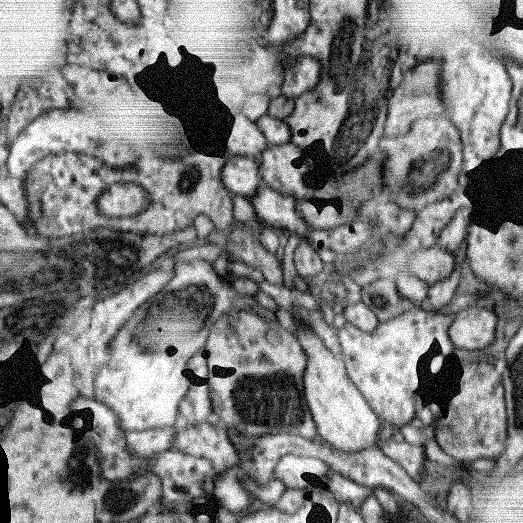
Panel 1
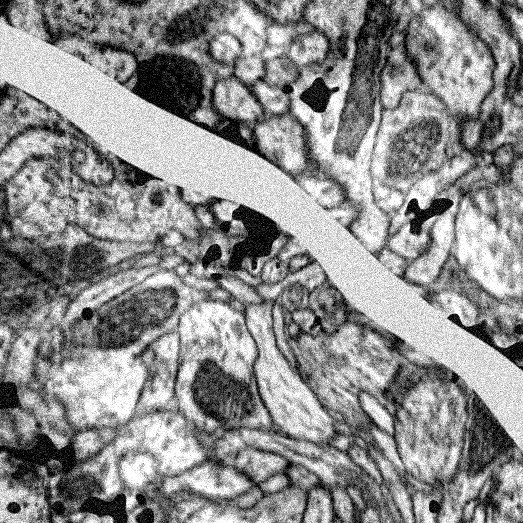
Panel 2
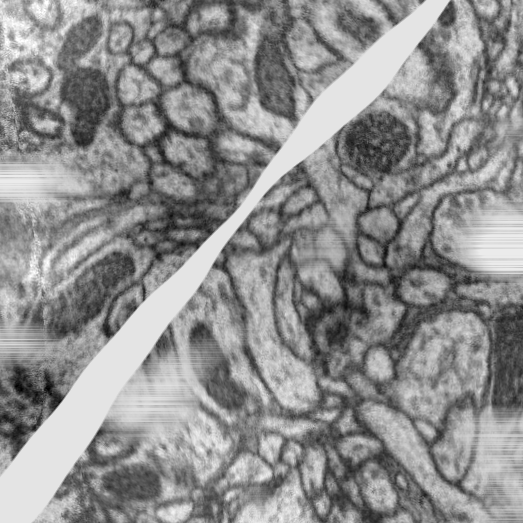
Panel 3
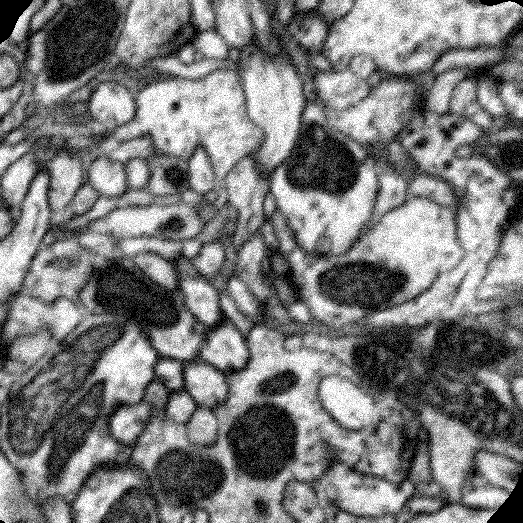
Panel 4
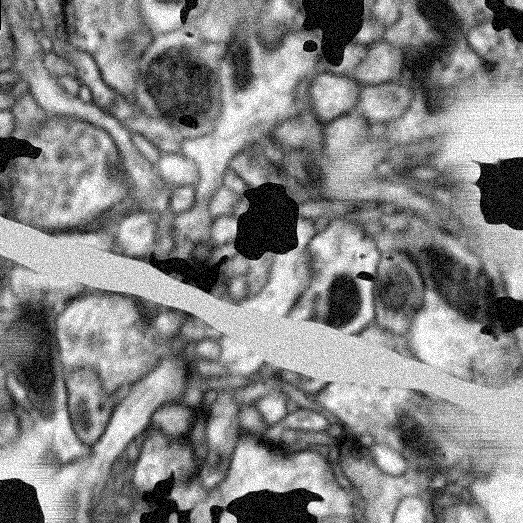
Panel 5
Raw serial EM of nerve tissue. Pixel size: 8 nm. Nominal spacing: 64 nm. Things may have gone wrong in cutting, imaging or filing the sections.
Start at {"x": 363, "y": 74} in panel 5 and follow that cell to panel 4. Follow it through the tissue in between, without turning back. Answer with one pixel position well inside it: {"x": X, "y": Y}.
{"x": 205, "y": 384}

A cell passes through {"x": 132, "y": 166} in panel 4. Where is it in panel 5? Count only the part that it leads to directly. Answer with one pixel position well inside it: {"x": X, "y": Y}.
{"x": 182, "y": 200}

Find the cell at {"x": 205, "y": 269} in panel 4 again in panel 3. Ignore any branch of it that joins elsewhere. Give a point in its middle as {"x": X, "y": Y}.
{"x": 269, "y": 225}

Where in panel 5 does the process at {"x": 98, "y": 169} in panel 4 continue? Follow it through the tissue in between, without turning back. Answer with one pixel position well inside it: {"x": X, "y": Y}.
{"x": 178, "y": 171}

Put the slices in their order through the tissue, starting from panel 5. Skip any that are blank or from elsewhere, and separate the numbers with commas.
5, 3, 2, 1, 4

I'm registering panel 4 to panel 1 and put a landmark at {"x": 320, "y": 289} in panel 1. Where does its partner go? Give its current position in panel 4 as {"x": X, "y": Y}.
{"x": 219, "y": 223}

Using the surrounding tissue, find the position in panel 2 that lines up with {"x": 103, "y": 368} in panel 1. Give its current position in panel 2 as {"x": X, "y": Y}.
{"x": 68, "y": 359}

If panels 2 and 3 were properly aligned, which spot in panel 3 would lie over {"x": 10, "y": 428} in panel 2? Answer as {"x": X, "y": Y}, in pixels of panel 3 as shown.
{"x": 4, "y": 399}

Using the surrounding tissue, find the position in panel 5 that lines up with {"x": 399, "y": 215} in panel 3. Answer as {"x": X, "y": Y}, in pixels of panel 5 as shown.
{"x": 152, "y": 157}

